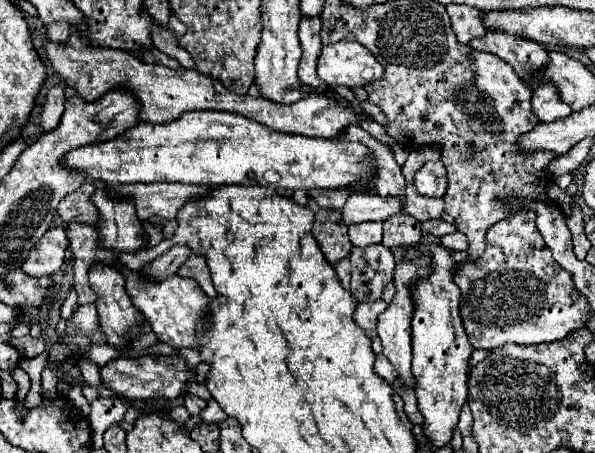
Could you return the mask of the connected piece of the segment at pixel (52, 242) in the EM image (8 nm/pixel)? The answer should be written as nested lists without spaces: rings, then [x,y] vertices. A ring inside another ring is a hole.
[[[63,226],[49,228],[45,236],[35,244],[35,248],[29,252],[27,260],[23,262],[23,272],[33,278],[41,276],[51,276],[63,266],[65,260],[65,250],[69,246],[67,240],[67,230]]]

